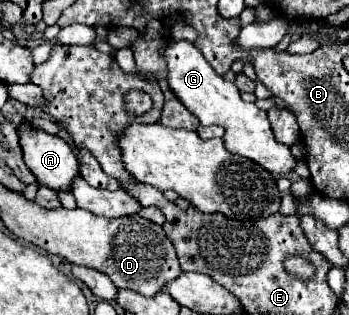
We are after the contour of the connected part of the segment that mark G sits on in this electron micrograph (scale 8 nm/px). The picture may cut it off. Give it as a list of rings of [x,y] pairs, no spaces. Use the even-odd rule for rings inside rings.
[[[172,42],[166,48],[166,62],[168,84],[172,92],[180,98],[182,104],[186,104],[186,108],[190,108],[190,112],[194,112],[202,126],[216,124],[224,128],[224,146],[232,154],[250,158],[252,162],[260,164],[262,168],[274,174],[288,174],[296,168],[298,160],[292,156],[290,148],[274,140],[266,110],[260,110],[256,104],[244,102],[240,98],[240,90],[236,88],[236,84],[226,82],[222,76],[218,76],[192,42]]]

